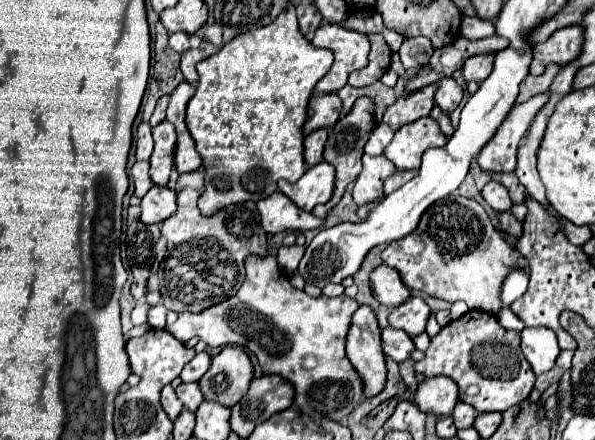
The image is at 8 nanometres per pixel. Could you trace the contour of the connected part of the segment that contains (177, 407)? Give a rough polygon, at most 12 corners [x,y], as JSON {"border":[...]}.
{"border":[[171,386],[161,390],[161,404],[171,420],[183,410]]}

